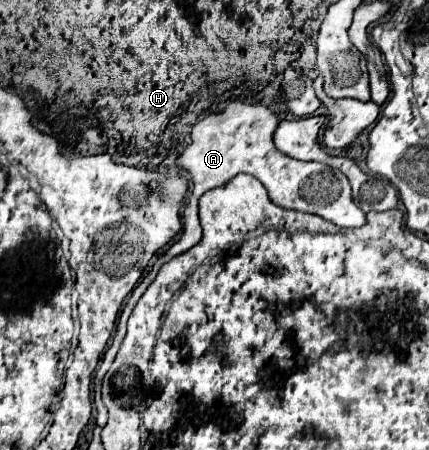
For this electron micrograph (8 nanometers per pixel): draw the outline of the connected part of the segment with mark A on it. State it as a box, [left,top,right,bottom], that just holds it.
[95,102,365,426]

